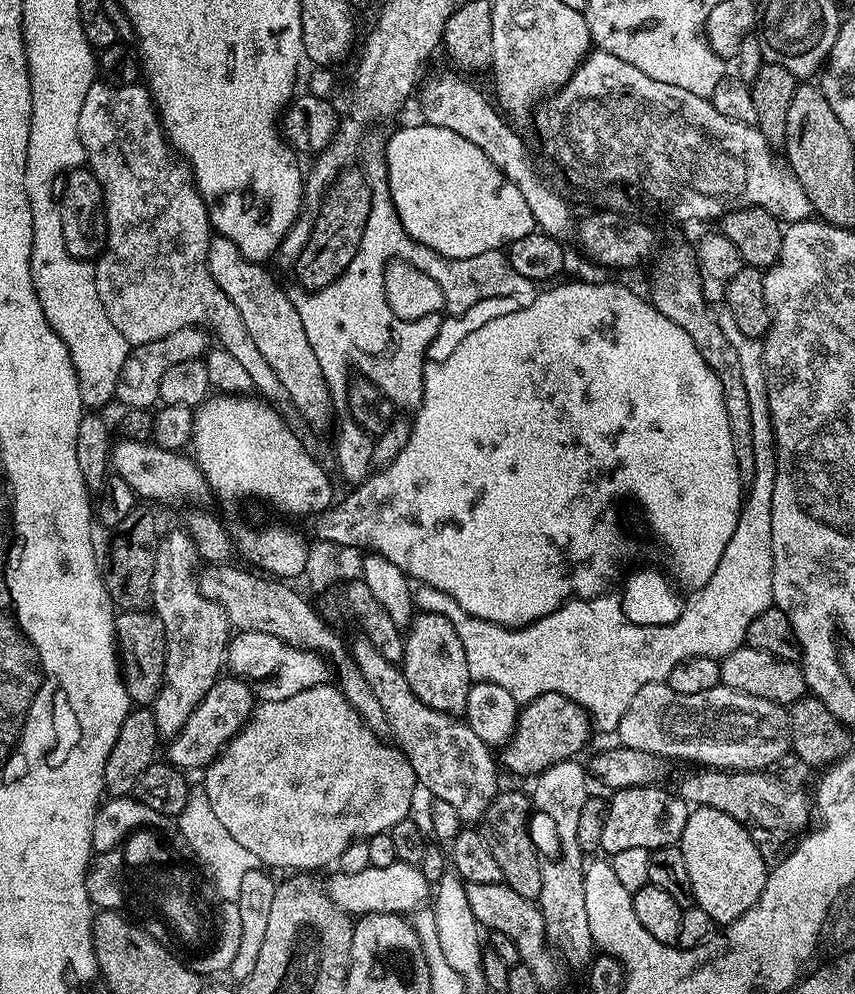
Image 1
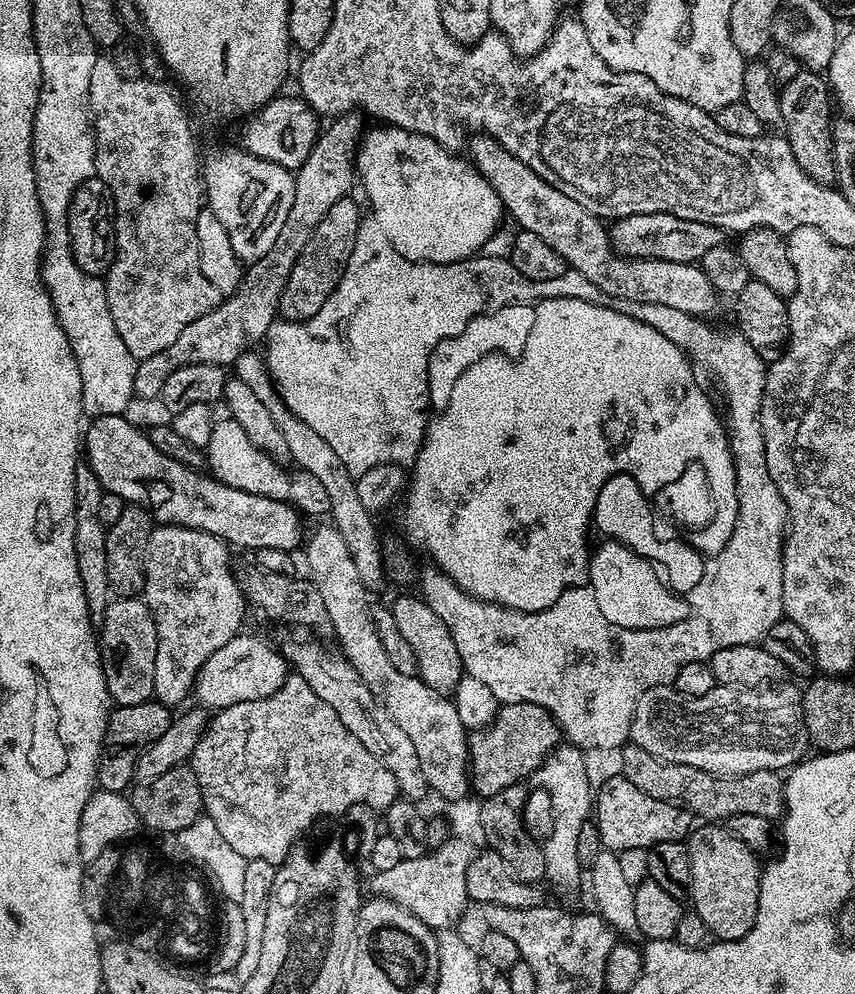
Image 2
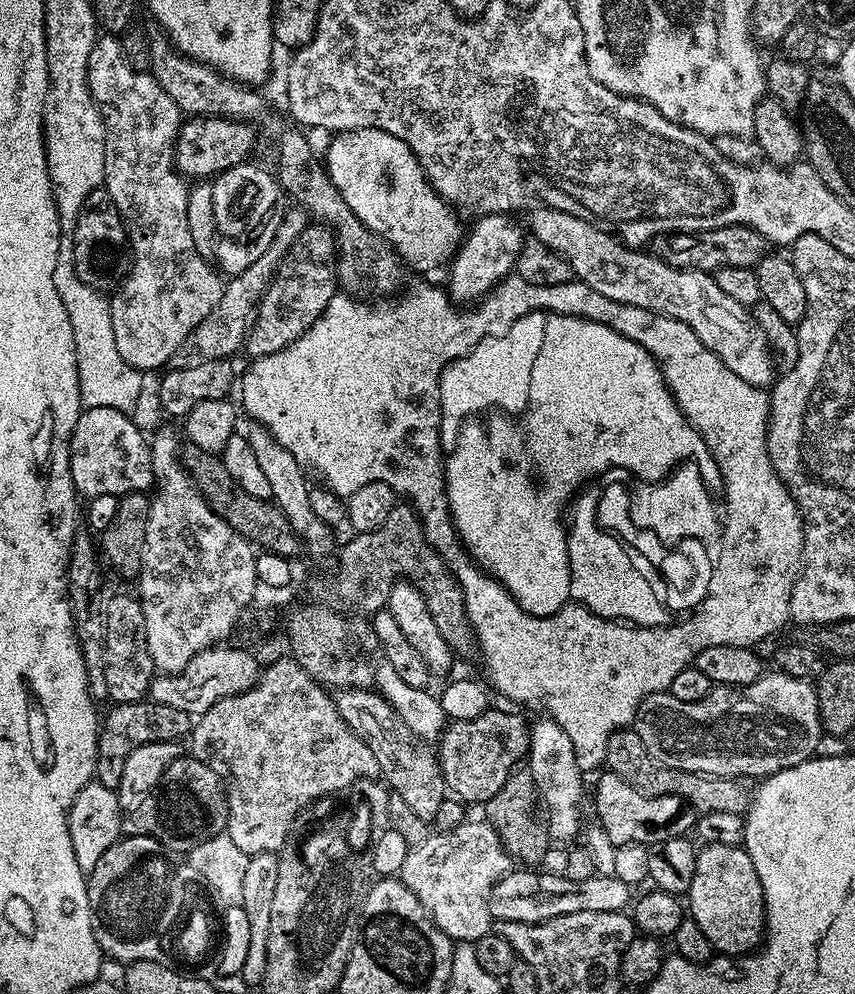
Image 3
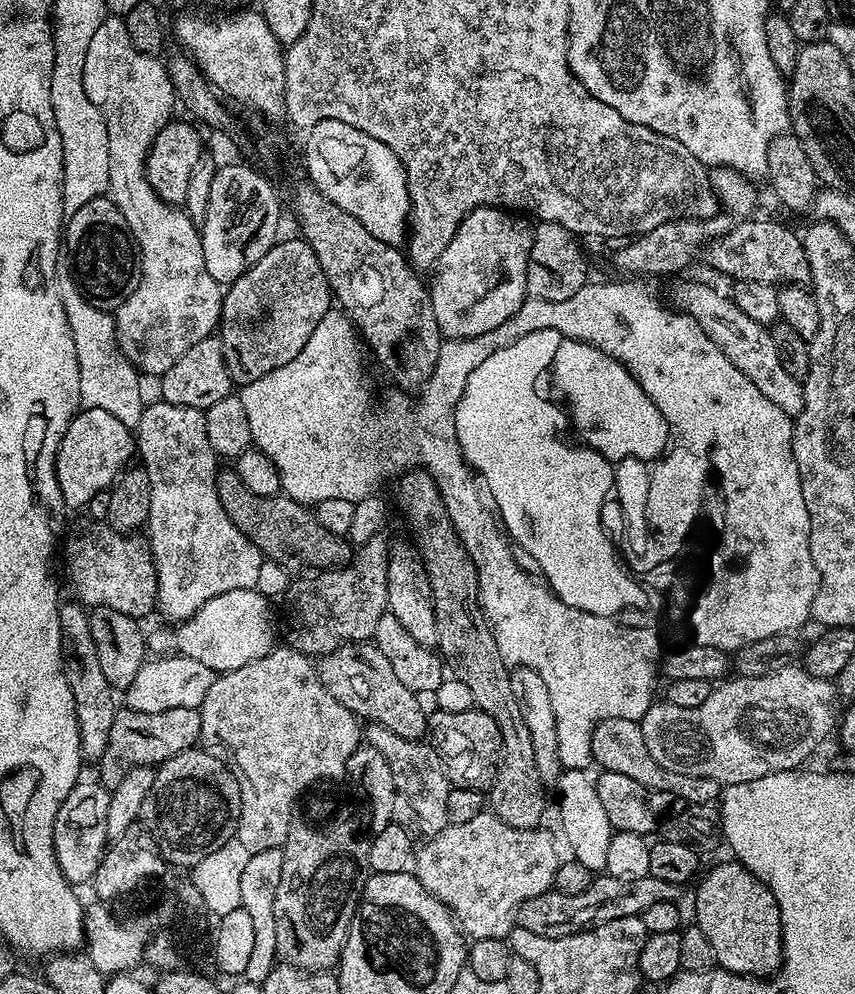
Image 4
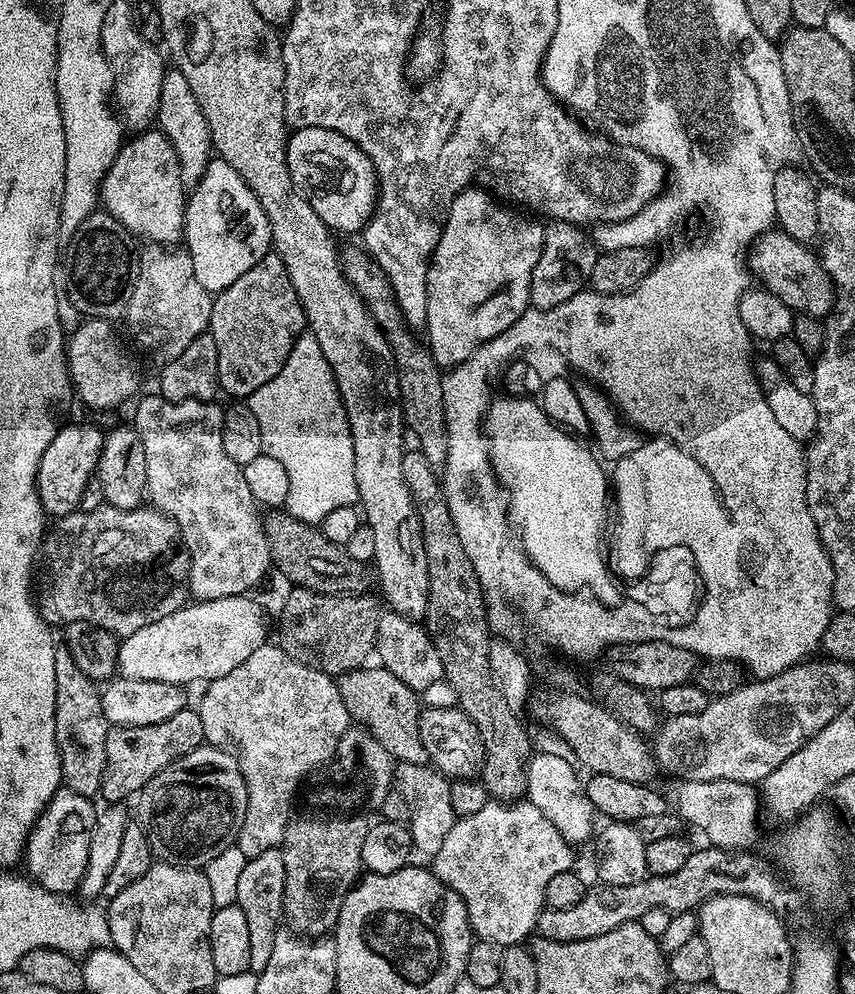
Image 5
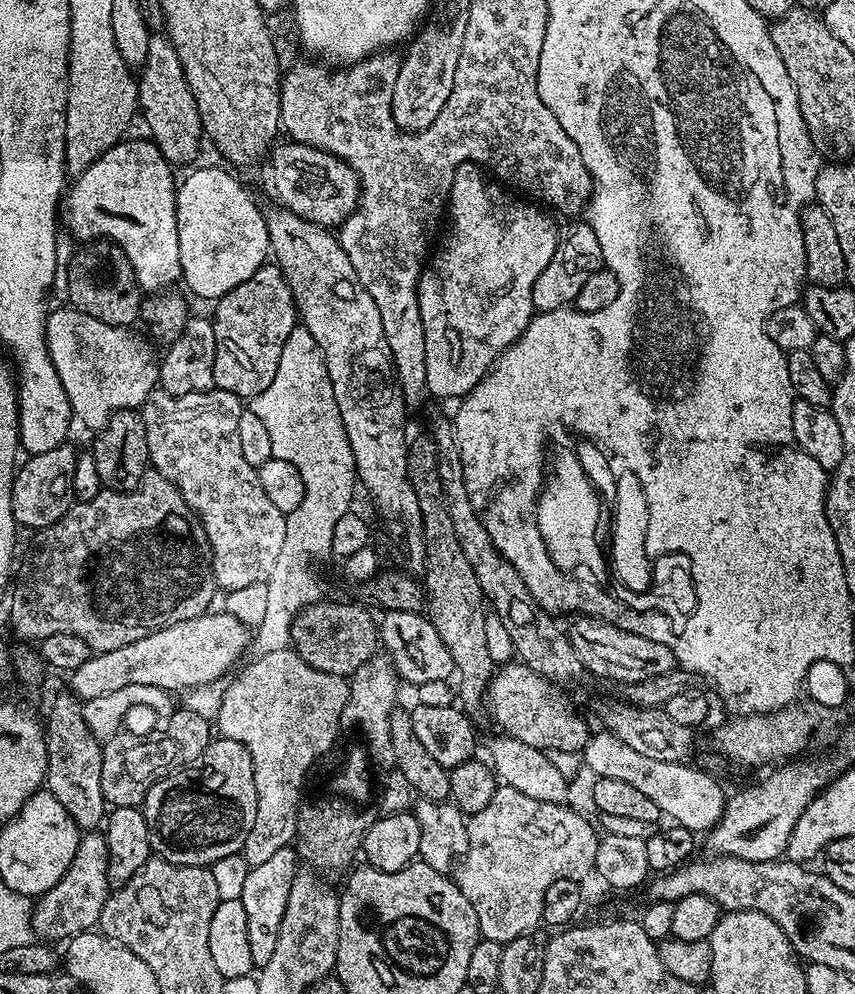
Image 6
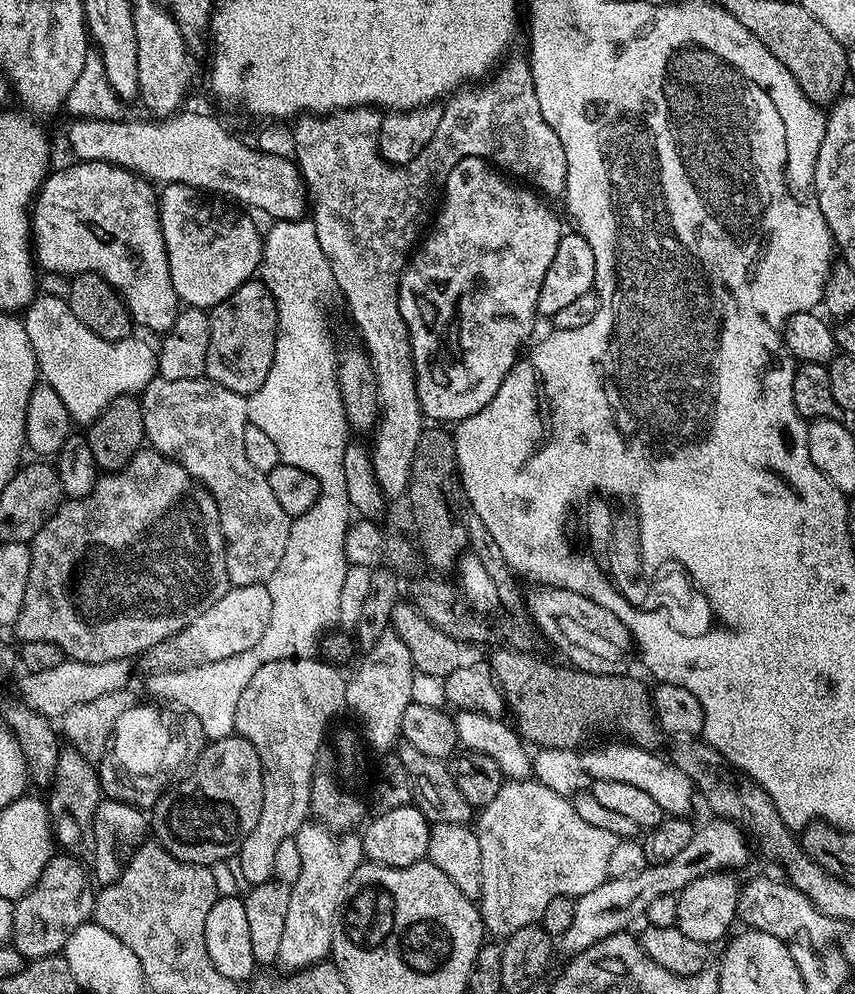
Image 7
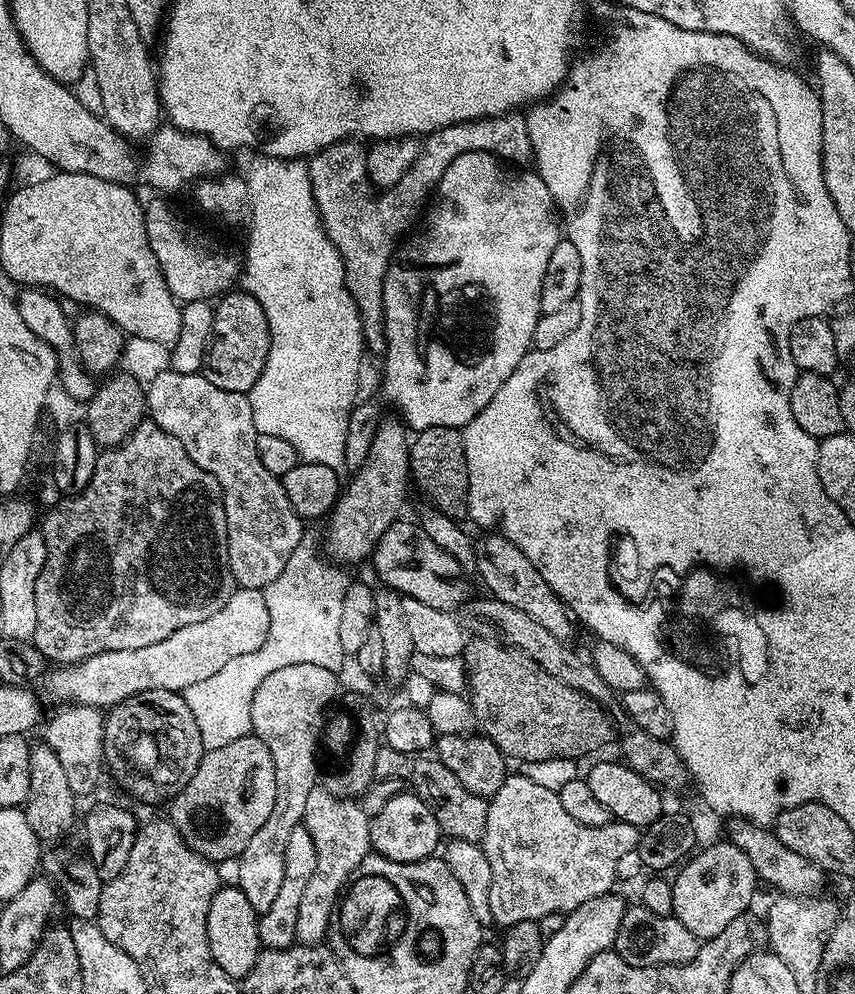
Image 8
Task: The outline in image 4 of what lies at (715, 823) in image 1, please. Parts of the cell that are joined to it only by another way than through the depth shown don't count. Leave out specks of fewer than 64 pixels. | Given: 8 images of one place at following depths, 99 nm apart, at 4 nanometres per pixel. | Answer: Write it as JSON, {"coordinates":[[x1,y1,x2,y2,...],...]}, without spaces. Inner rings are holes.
{"coordinates":[[738,862,731,863,716,864,699,877,694,924,702,930,702,934,706,934,719,967,739,976,767,978,784,959,776,894,749,868,742,867]]}

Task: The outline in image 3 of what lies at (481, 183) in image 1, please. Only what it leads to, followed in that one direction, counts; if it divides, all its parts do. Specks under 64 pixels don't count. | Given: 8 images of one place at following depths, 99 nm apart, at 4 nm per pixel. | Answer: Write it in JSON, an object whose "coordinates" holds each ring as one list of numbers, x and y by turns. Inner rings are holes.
{"coordinates":[[349,128,340,130,335,133,336,136,328,144,328,160,326,159,326,171,332,180,333,186,338,190,338,194,342,194,342,198,346,202,346,206,350,206,350,210,354,210,354,214,363,222,370,230,374,230,374,234,378,234,381,238,396,251,397,256,409,269,417,268,420,272,432,272,435,268,443,269,445,265,451,261,456,255,456,249,459,248,462,239,462,228,460,232,460,220,457,209,453,208,447,200,442,199,439,194,433,190,431,184,424,176,422,166,418,162,418,158,410,150,410,146,406,146,406,142,402,142,402,138,394,138,394,134,386,134,386,130,378,130,377,128]]}

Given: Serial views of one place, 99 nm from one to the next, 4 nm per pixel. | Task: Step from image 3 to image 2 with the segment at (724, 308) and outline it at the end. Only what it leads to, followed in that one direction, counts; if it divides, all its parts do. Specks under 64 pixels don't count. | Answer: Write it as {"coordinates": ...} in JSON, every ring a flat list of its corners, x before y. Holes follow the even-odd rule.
{"coordinates":[[476,134,472,140,471,163,476,171,481,172,490,182,490,186,504,203,505,213,520,223,519,227,530,234,538,234,549,246,554,246,558,254,568,263,569,268,578,270,582,278,590,278,598,290,602,290,613,301,629,300,630,302,654,302,658,306,671,306,673,310,682,310,697,318,708,318,716,308,718,293,710,286,706,274,696,264,679,264,678,262,658,262,657,260,632,260,629,256,620,256,608,241,608,228,600,217,590,214,574,198,566,198,550,182,546,182,528,164,522,163,514,154,510,154,497,140,487,134]]}

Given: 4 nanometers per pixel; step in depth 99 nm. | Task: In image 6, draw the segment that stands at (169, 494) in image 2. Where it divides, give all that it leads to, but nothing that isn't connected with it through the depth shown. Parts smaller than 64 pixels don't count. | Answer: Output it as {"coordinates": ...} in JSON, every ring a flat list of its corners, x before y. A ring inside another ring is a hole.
{"coordinates":[[65,442,54,450,46,450,37,456,29,455,28,461,17,467,16,475,12,477,12,513,21,529,39,530,50,526,72,507,72,483,78,452,70,445]]}

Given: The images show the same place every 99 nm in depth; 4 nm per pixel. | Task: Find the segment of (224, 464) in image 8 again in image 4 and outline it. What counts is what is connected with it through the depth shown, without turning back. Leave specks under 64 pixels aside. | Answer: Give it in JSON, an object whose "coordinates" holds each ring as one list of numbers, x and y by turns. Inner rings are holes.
{"coordinates":[[163,402,149,403,145,407,140,425,134,429,134,439,138,456,142,459,142,467,148,475,150,486,150,514,146,525,146,539,156,567,158,578,158,594,156,608,171,622,183,622,210,598,218,598,218,594,226,594,230,590,255,588,258,582,258,570,266,562,258,546,230,522,222,502,218,498,216,477,218,475,218,457,210,446,210,438,206,438,206,418,204,412,190,406,174,406]]}

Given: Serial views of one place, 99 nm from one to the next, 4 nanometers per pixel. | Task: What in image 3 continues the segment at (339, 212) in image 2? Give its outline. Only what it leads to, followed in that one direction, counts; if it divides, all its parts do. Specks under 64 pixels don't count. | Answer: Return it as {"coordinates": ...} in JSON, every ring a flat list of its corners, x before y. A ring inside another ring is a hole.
{"coordinates":[[309,223,308,227,302,230,302,234,294,238,294,246,290,246,286,258,282,258,252,318,246,341,249,357,274,354,302,338,302,334,306,334,306,330,314,326,322,310,326,310,330,298,338,295,337,255,336,237,333,236,331,228,325,225]]}

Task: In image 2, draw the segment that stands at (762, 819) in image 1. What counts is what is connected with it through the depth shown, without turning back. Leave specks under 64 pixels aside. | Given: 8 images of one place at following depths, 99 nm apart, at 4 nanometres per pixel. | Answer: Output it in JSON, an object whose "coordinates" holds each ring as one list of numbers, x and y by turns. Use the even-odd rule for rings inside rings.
{"coordinates":[[631,742,619,749,618,756,619,771,630,782,634,782,642,794,678,804,701,821,726,822,732,816,750,814,772,822,775,816,777,819,783,813,786,788,781,777,770,770,754,770,741,776,715,776,712,772,703,772,694,766,659,760,654,754,642,750,642,746]]}

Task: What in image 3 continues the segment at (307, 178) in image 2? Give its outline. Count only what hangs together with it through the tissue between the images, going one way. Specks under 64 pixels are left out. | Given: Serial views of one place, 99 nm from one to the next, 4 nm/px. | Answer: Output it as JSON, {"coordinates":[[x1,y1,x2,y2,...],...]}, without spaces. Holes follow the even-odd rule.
{"coordinates":[[292,206,285,211,284,216,280,219,278,230,274,234,274,242,270,242,270,246,266,246,266,254,262,254,262,258,258,258,258,262,254,262,254,266,242,270,242,274,231,277,224,284,224,293,218,306,209,308,205,316,201,316,195,321,186,342,182,342,182,346,178,346,176,353,168,357,168,368,185,368,186,366,198,366,202,362,211,360,227,360,235,357,234,354,239,348,241,351,245,347,252,326,252,318,264,296,264,291,272,281,272,276,276,273,282,258,286,258,290,246,294,246,294,238,298,238,298,234,302,234,302,230,308,227,309,223,309,217,301,208]]}

